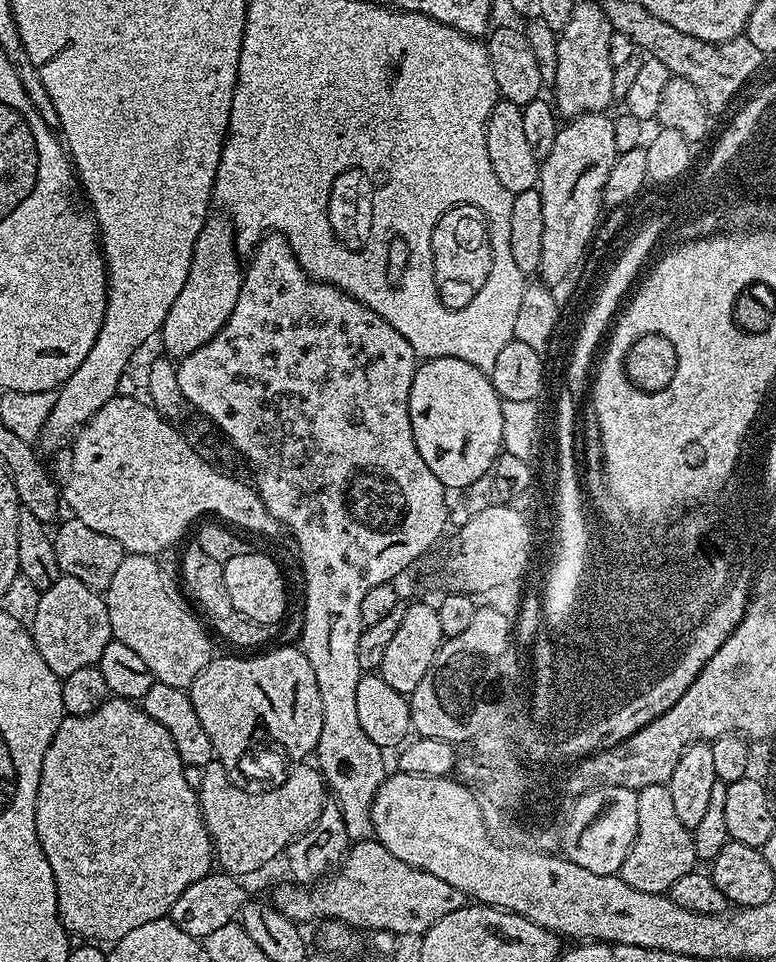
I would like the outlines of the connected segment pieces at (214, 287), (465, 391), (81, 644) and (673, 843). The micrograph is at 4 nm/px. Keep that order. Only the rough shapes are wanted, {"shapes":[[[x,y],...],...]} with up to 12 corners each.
{"shapes":[[[209,215],[158,340],[169,357],[226,326],[244,268],[227,215]],[[465,360],[423,361],[412,437],[445,489],[489,475],[501,398]],[[62,574],[30,631],[61,678],[113,639],[103,595]],[[667,784],[636,793],[636,837],[618,873],[666,894],[697,867]]]}

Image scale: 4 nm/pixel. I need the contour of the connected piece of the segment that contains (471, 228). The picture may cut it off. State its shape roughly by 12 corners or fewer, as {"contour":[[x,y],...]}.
{"contour":[[473,204],[446,210],[432,235],[432,276],[450,310],[474,302],[492,235]]}

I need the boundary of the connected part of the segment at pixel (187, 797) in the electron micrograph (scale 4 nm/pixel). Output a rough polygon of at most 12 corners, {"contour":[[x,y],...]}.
{"contour":[[65,715],[36,795],[73,937],[163,920],[214,868],[170,730]]}

